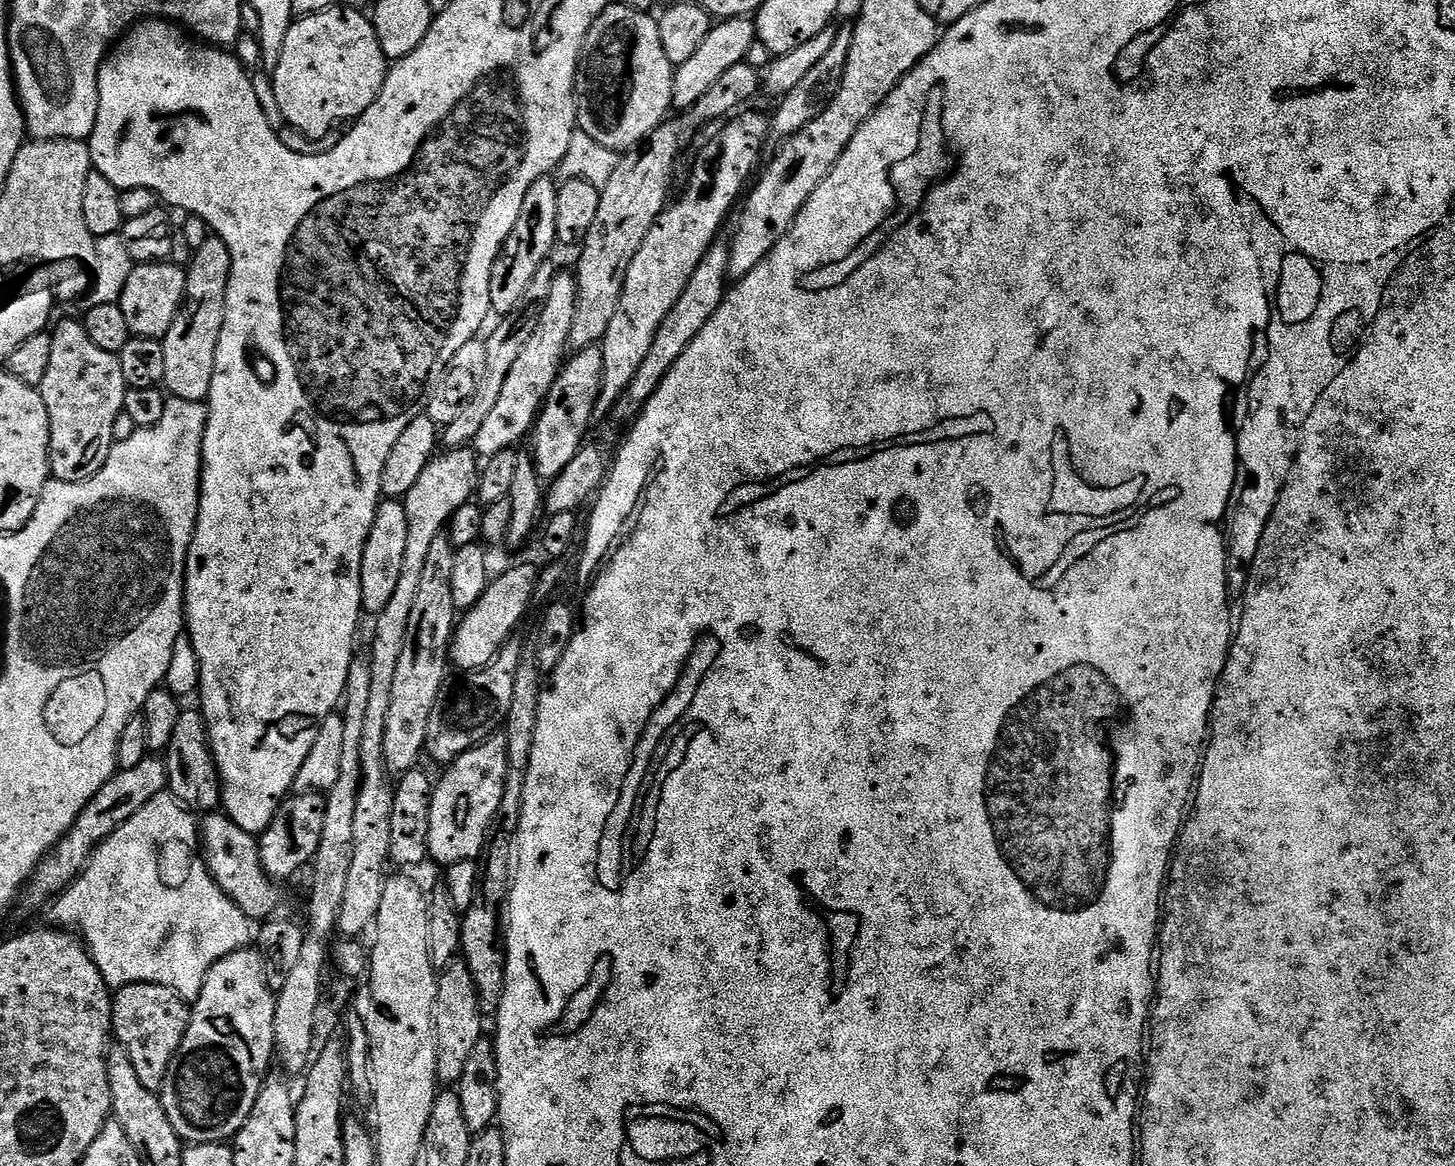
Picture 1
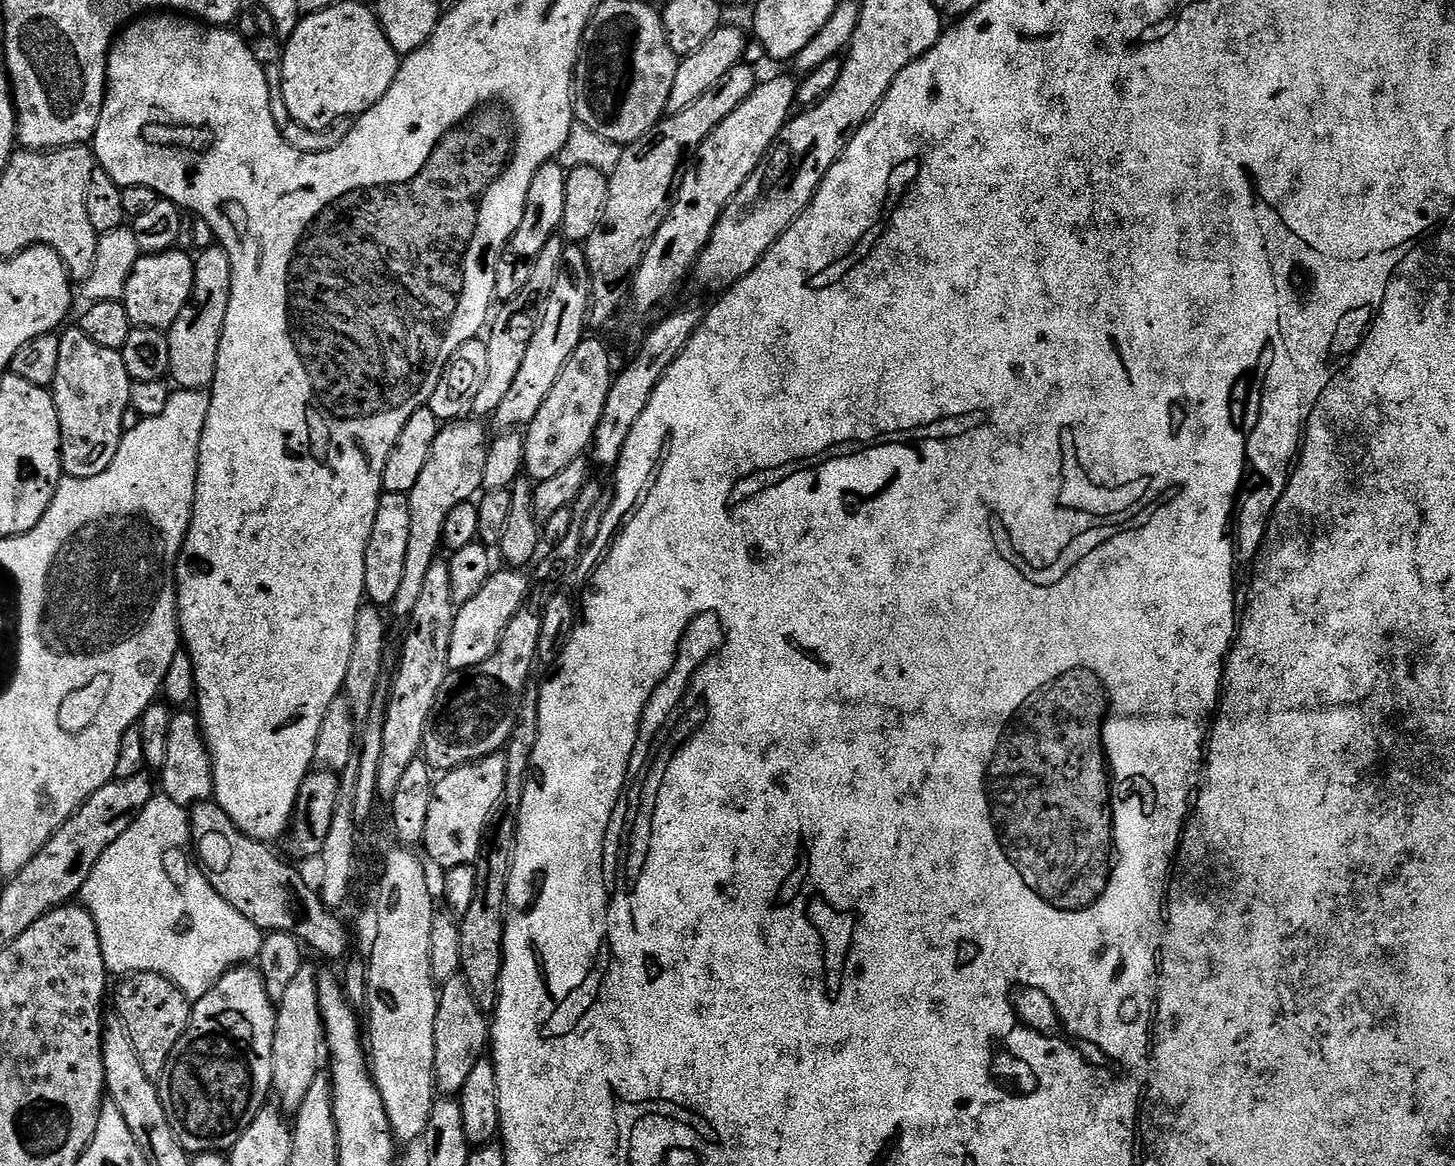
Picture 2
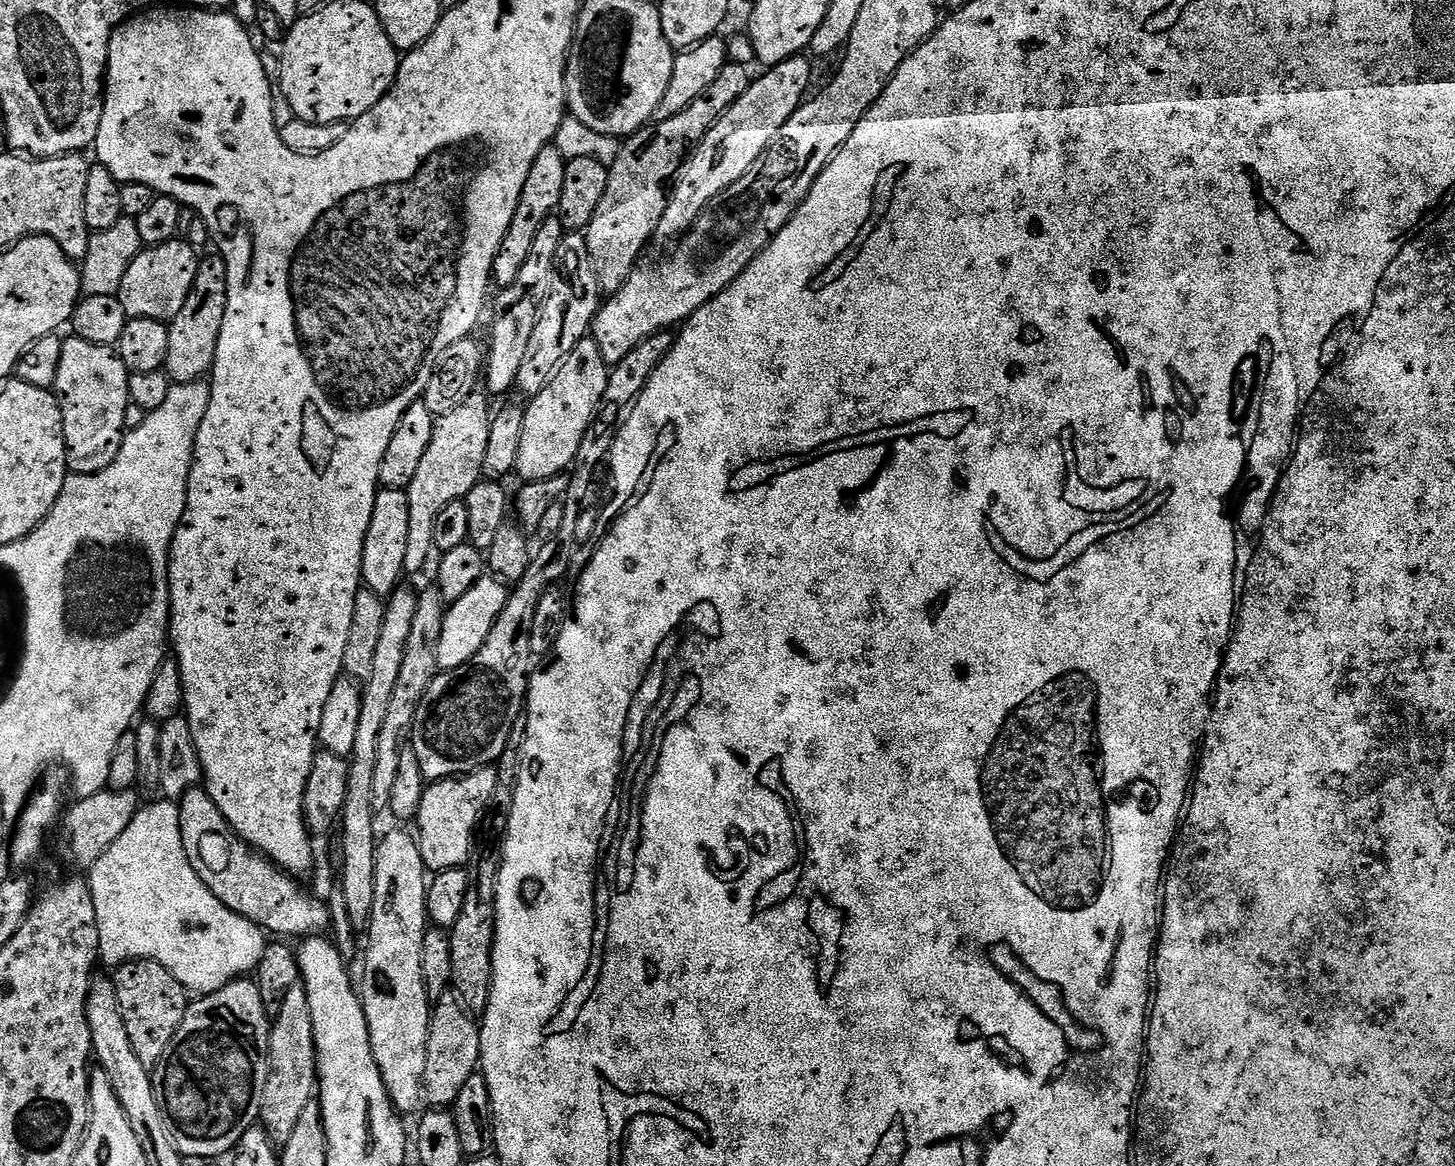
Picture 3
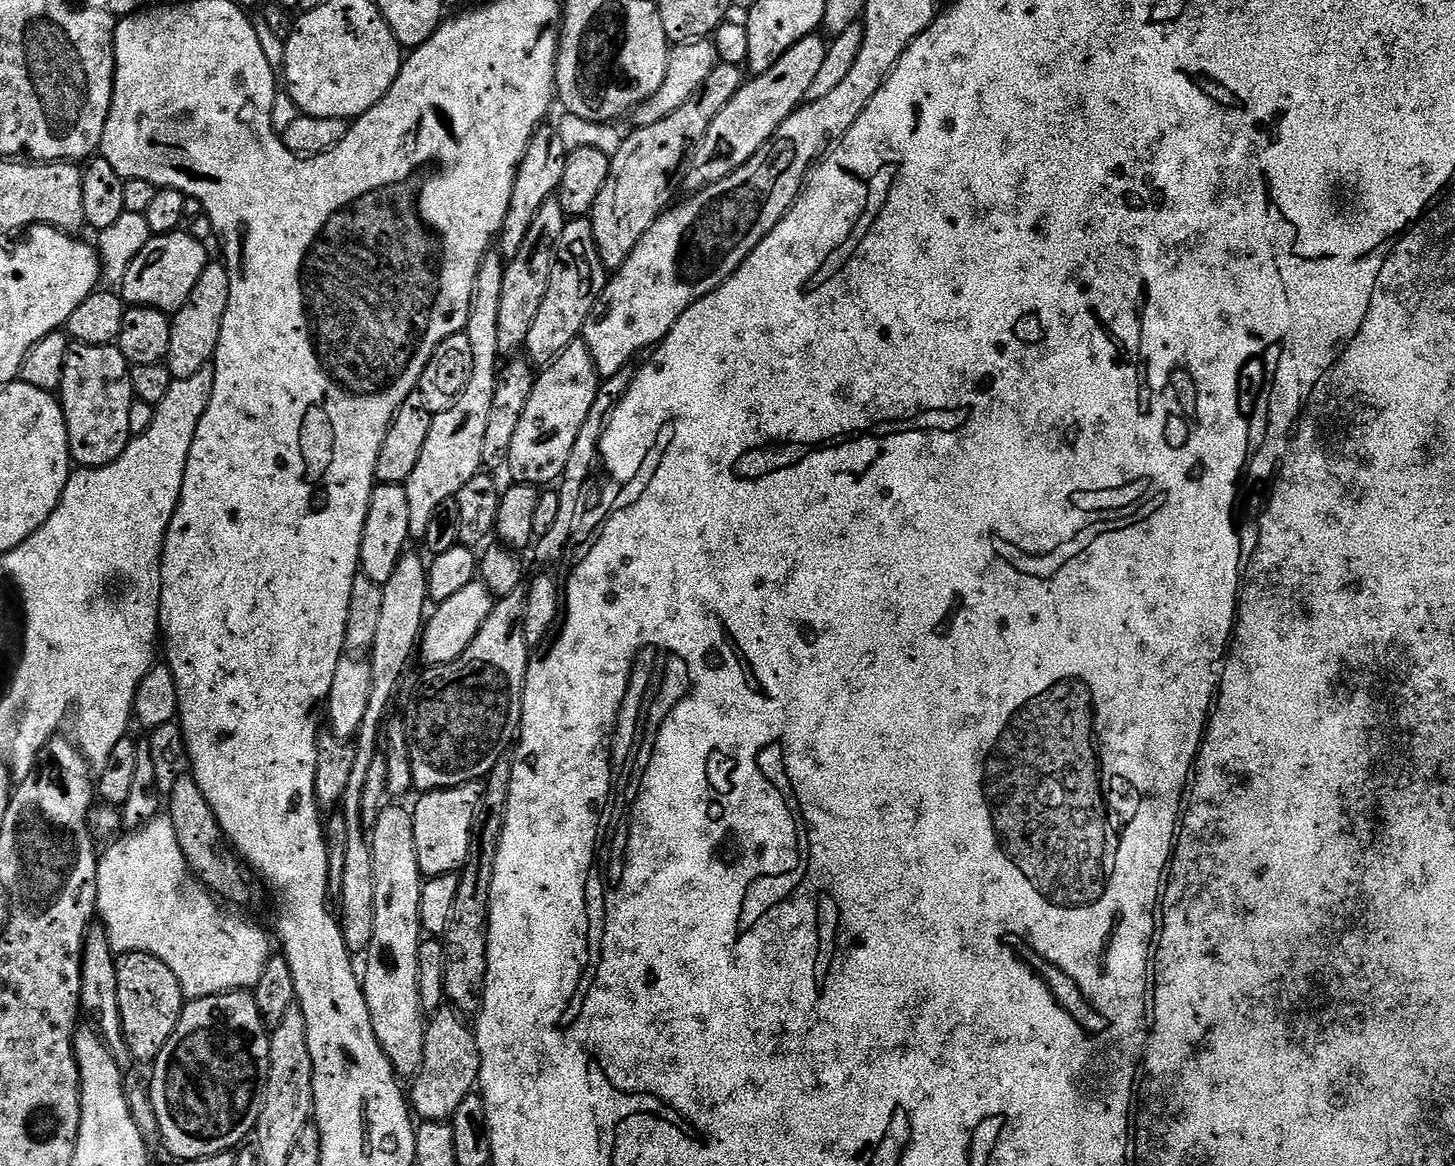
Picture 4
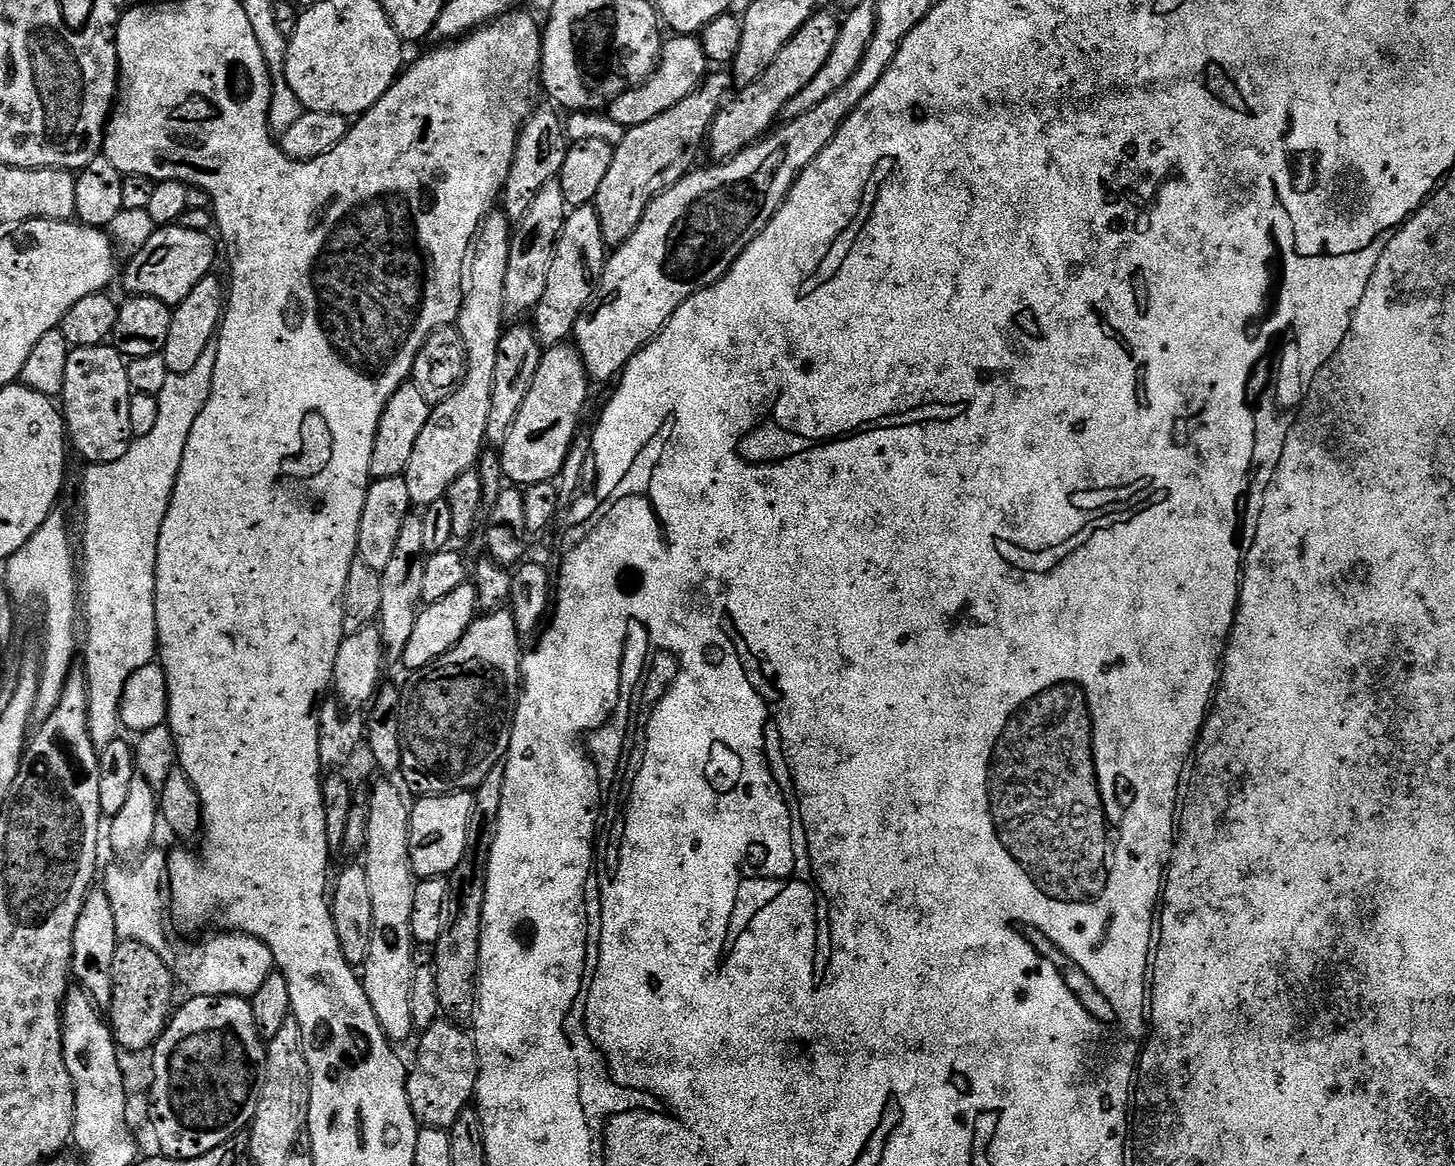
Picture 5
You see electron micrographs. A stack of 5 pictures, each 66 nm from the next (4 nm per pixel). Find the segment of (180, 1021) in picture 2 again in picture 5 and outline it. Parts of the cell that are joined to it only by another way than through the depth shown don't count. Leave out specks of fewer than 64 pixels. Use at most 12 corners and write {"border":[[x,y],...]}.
{"border":[[114,950],[106,1010],[117,1049],[156,1047],[172,1018],[169,961]]}

